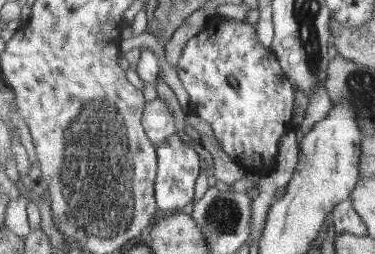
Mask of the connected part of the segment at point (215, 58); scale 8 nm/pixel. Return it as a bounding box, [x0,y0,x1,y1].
[177,16,295,166]

